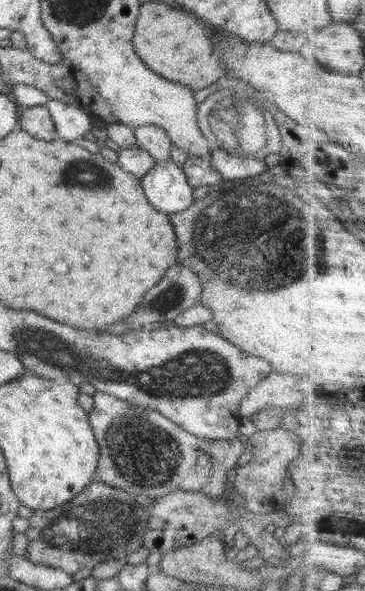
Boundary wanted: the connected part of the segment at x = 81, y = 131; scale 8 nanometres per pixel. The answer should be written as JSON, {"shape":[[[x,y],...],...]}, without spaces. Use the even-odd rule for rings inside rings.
{"shape":[[[48,100],[46,108],[54,120],[59,138],[68,142],[80,142],[85,134],[91,131],[91,119],[86,112],[76,106],[58,101]]]}

